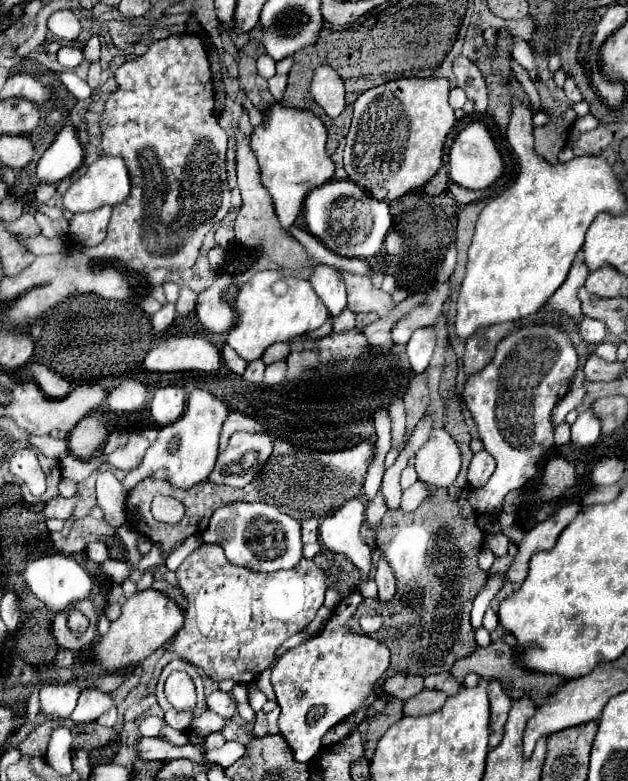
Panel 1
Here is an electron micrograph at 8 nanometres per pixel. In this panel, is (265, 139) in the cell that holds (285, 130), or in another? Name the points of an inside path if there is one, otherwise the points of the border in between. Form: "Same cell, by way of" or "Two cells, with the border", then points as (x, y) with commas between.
Same cell, by way of (275, 133)

